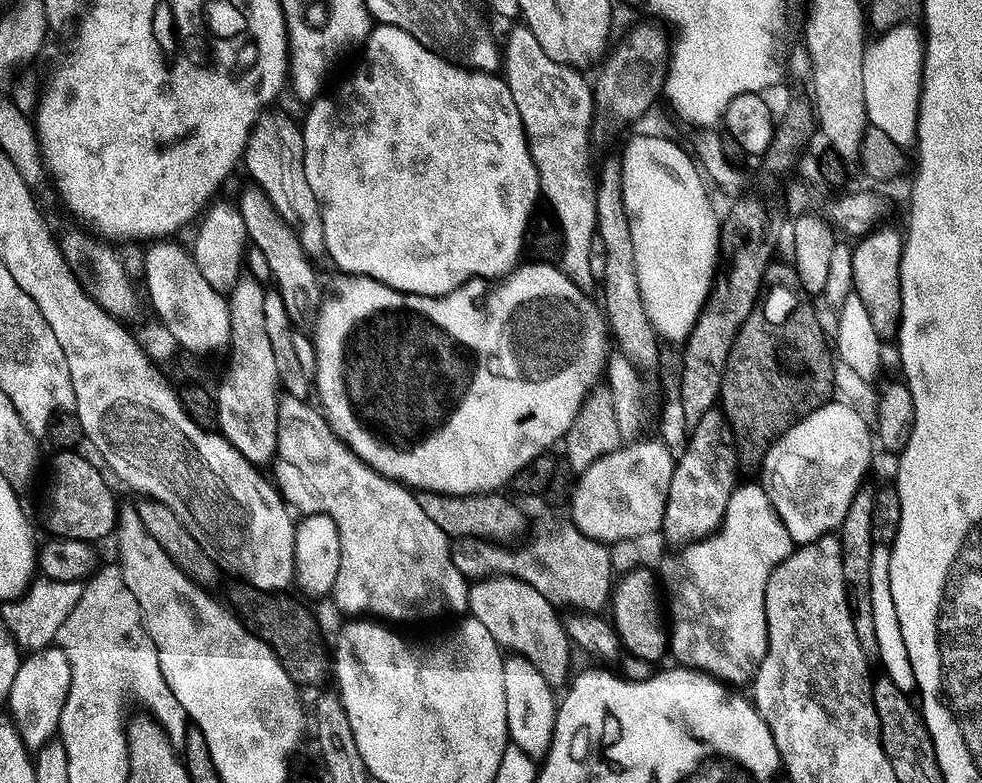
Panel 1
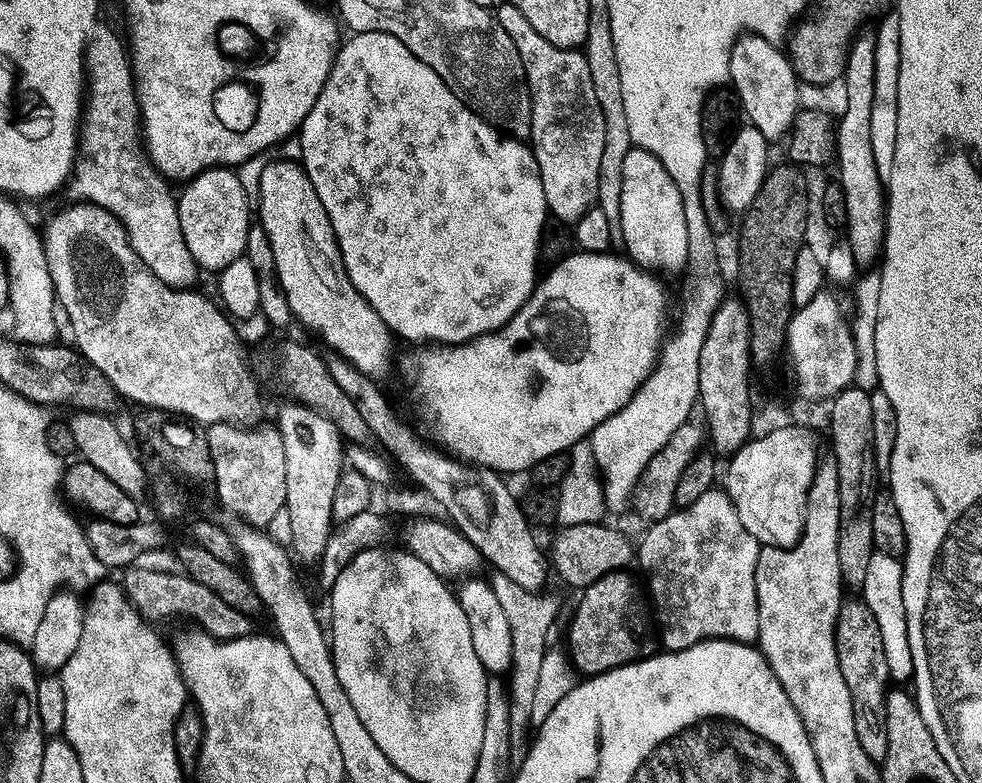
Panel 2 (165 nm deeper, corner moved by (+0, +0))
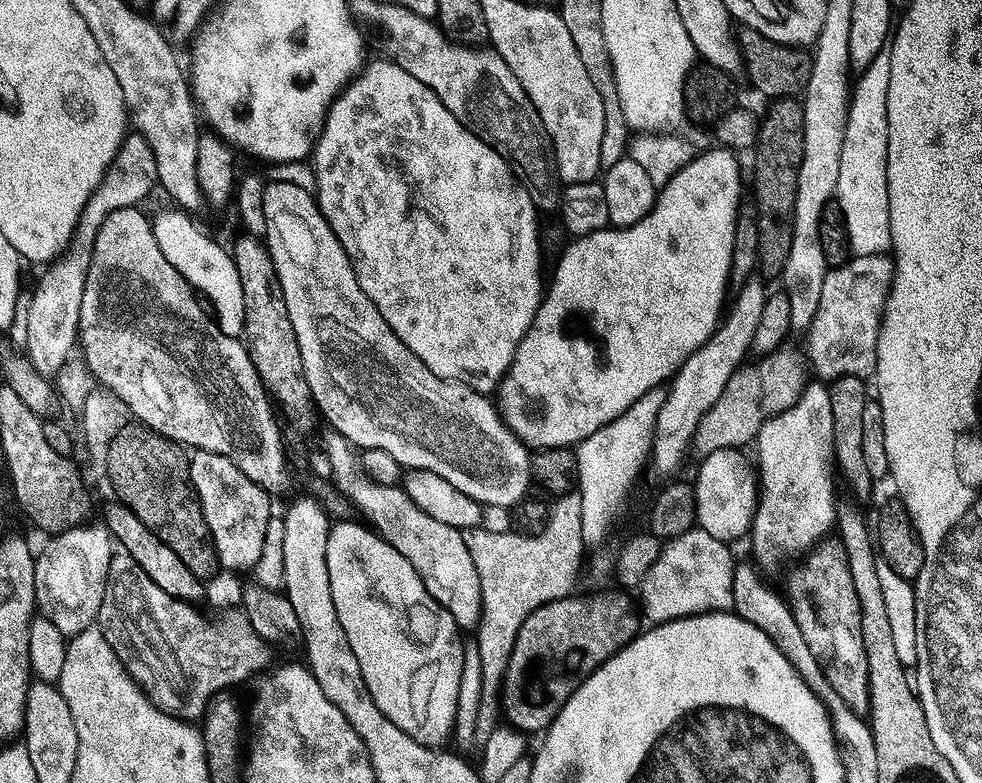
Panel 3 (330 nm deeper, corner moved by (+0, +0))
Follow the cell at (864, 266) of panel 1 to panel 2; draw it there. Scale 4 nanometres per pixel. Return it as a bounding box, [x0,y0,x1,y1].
[834,31,886,265]

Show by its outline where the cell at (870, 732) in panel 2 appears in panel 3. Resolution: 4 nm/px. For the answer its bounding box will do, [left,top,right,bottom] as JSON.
[786,538,868,714]

